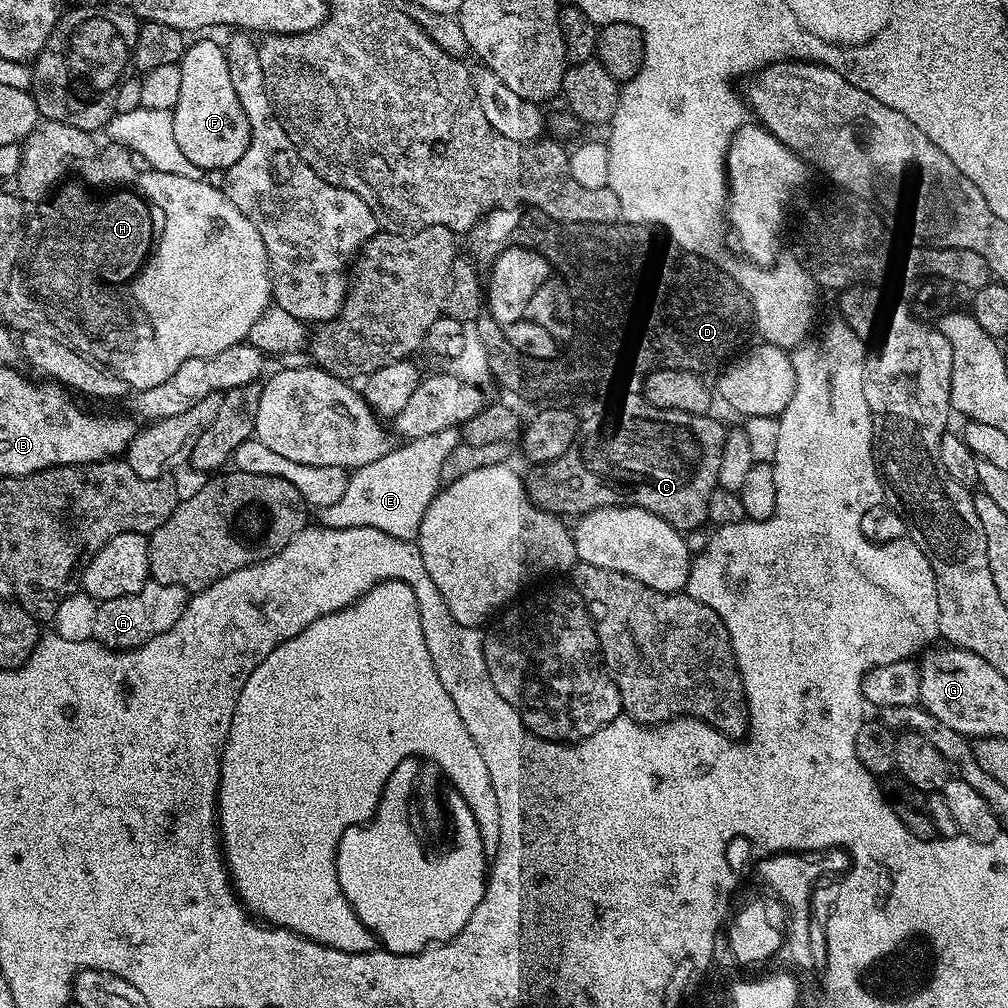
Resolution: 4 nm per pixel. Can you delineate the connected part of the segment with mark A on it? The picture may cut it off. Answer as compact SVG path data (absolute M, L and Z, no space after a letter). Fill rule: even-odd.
M149 579L140 592L104 600L97 605L93 637L107 648L117 650L140 648L150 638L168 632L170 626L174 626L174 622L182 618L189 599L189 593L178 585L160 584L157 580Z

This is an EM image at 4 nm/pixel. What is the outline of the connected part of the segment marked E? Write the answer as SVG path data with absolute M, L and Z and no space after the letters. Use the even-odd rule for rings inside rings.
M447 428L445 432L430 434L421 440L409 440L402 444L402 448L393 447L392 451L382 458L363 464L349 475L346 490L342 490L342 498L338 498L338 502L334 502L331 506L319 509L319 523L326 528L373 528L399 540L415 541L420 535L422 518L442 487L440 482L442 461L459 442L459 431L456 428Z

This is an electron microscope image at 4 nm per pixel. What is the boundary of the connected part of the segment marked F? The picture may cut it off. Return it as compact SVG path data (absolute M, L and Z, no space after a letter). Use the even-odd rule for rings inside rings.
M196 40L187 45L184 56L179 62L182 74L182 88L179 91L178 102L172 109L174 122L174 137L182 153L194 162L195 166L203 170L220 168L226 170L246 154L246 146L250 146L250 122L246 122L246 112L238 102L238 95L234 92L233 83L230 82L227 54L223 47L212 40Z

